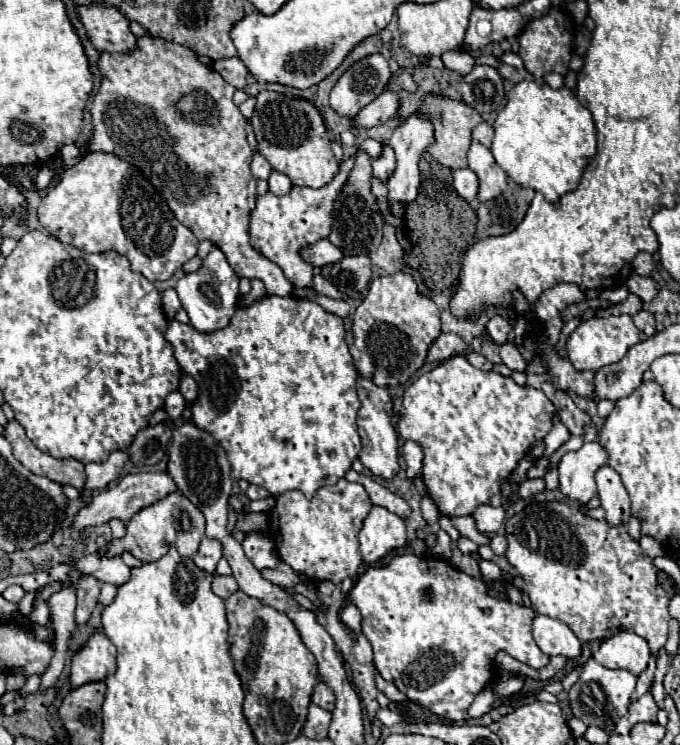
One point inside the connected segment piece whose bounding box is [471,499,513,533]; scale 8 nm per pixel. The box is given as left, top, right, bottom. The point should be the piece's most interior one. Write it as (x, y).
(489, 519)

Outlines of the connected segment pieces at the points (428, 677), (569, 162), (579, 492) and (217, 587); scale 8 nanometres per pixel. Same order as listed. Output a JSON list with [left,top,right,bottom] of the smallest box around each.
[[349,553,549,721],[491,81,597,203],[559,441,607,503],[213,575,239,599]]

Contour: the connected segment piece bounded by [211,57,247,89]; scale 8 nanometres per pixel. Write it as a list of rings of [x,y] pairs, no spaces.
[[[229,57],[229,59],[219,59],[213,61],[211,65],[227,83],[235,85],[239,89],[239,81],[247,79],[247,67],[241,63],[239,57]]]

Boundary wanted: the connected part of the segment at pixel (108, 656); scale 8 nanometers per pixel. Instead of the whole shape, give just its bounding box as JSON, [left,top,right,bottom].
[71,631,117,687]

